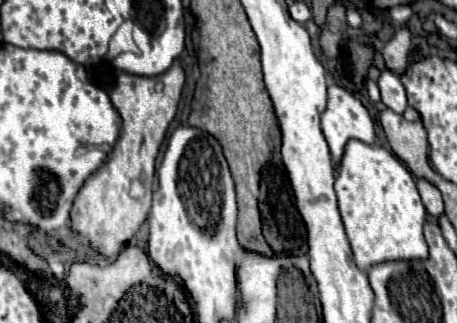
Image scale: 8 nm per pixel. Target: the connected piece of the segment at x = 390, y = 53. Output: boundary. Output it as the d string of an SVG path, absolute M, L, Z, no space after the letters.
M399 23L395 25L395 35L393 39L385 45L385 49L381 51L383 53L383 59L385 59L385 65L403 75L407 71L407 55L409 55L409 49L411 49L411 31L409 31L409 25L407 23Z

